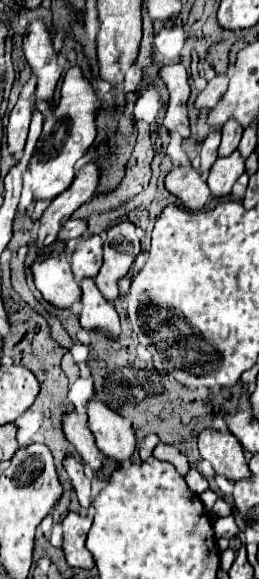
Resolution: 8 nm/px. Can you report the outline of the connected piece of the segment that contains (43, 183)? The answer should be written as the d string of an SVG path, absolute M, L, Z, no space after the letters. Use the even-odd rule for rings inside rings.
M70 67L64 75L62 83L62 95L60 103L54 107L54 111L44 119L42 135L36 143L36 151L30 159L30 171L32 171L32 193L34 199L54 199L64 189L70 187L74 181L74 165L76 161L92 147L98 131L94 125L94 119L100 111L100 101L94 93L94 87L88 79L84 79L84 73L80 67Z

